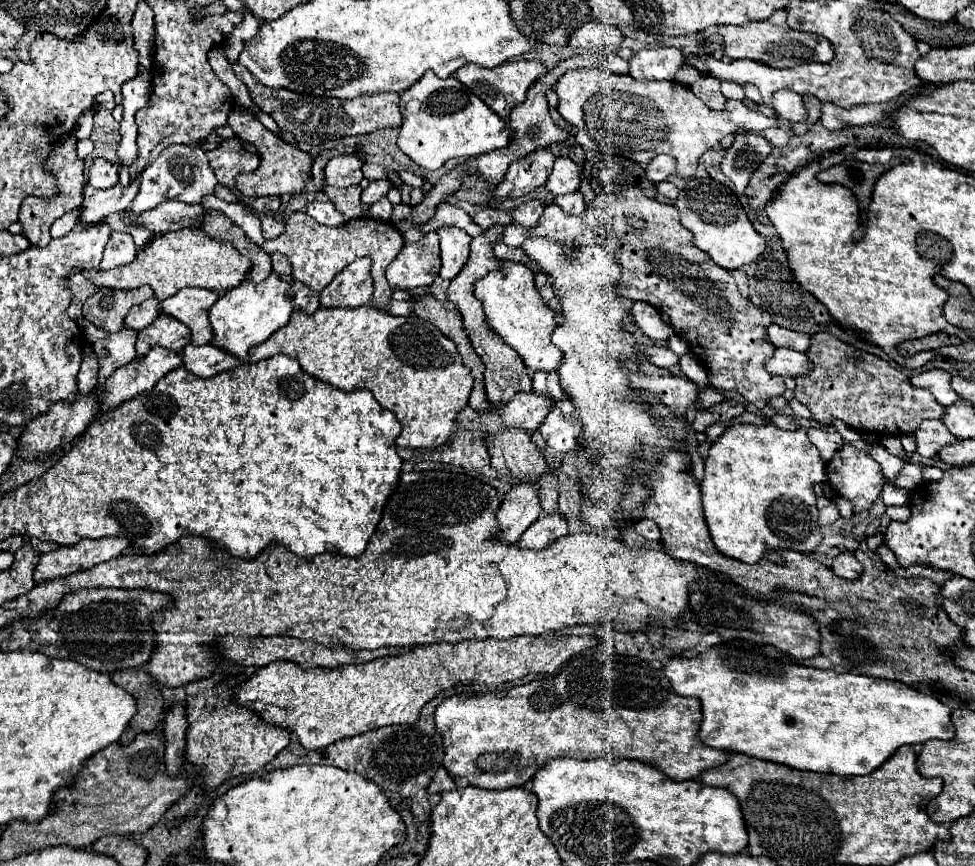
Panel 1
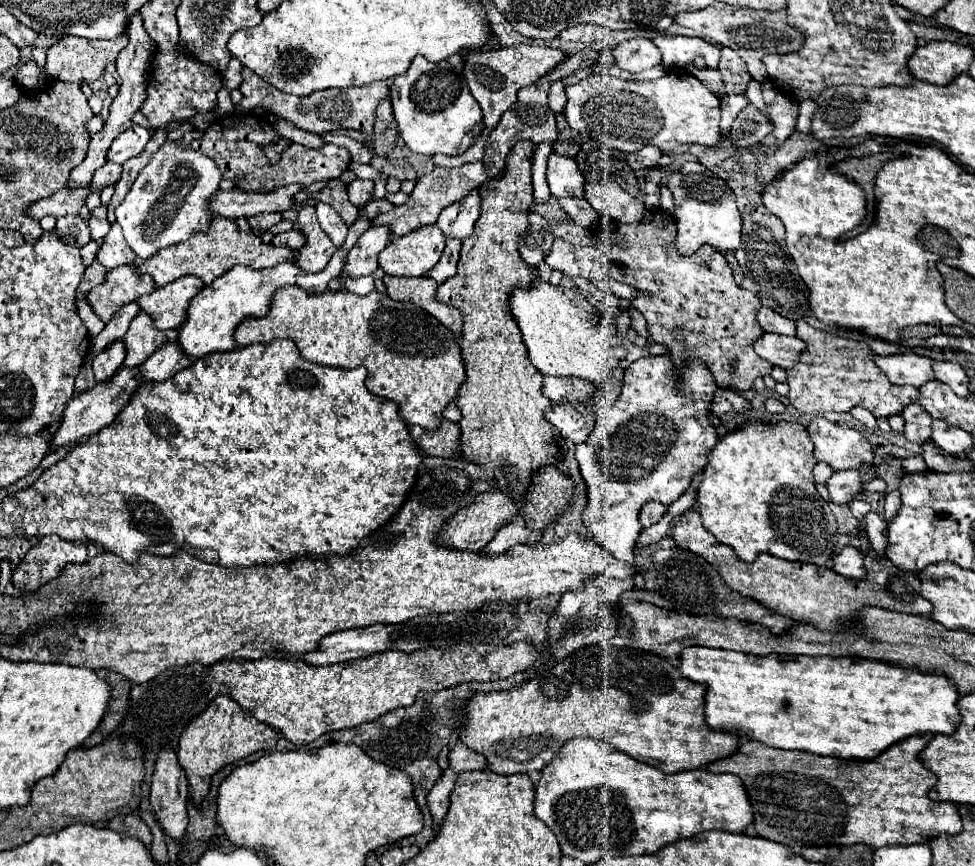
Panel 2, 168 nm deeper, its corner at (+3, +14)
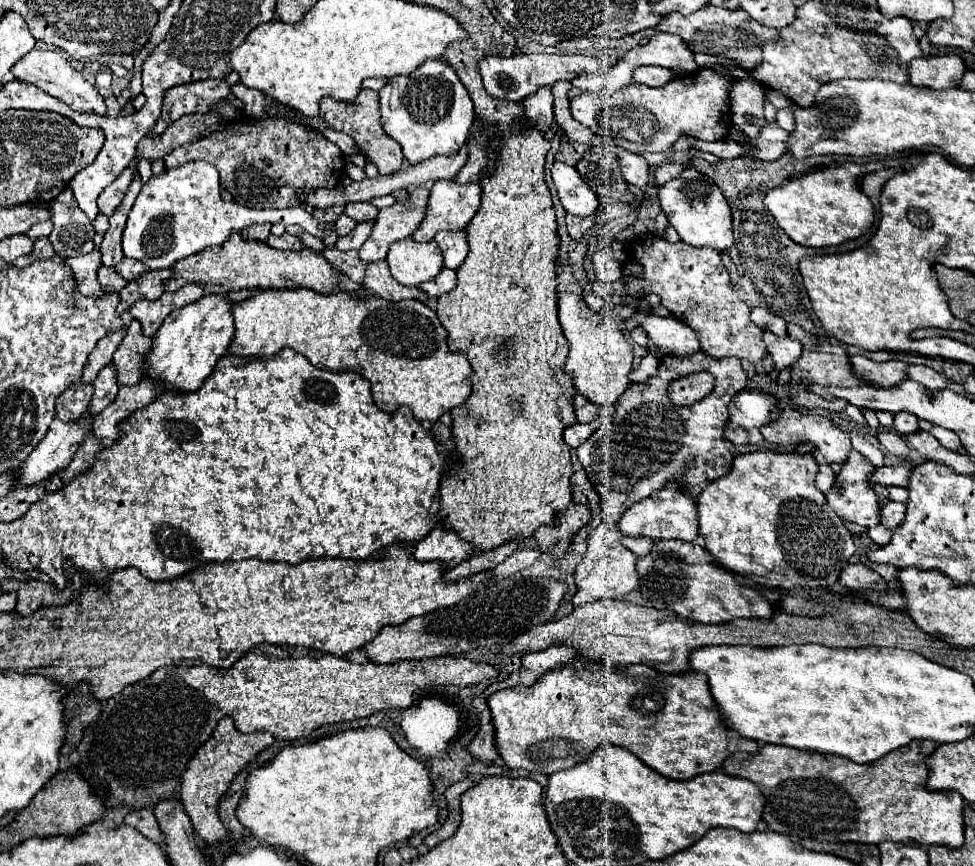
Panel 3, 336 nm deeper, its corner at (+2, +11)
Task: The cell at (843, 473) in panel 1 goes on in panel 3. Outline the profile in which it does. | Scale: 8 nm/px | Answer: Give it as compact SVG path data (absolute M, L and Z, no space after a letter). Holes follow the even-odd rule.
M780 403L780 417L774 423L768 423L766 427L760 427L760 433L764 435L764 439L768 439L770 443L812 443L814 447L814 457L818 465L832 465L832 463L844 463L846 455L850 455L852 451L852 443L850 443L850 435L844 433L840 427L836 427L828 417L820 417L820 415L802 415L796 409L792 409L786 403Z

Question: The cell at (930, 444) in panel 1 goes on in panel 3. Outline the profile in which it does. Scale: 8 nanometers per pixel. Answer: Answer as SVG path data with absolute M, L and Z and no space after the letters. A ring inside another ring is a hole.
M906 411L896 413L896 415L894 415L894 429L896 429L902 437L906 437L906 435L918 431L918 417L912 415L912 413L906 413Z

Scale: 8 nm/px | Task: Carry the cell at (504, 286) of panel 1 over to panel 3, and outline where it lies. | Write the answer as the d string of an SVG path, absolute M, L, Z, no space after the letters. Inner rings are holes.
M558 293L558 321L564 337L570 343L564 369L572 377L576 393L584 395L596 405L616 405L630 383L628 375L632 371L634 359L630 341L624 337L610 315L592 311L586 301L574 293Z

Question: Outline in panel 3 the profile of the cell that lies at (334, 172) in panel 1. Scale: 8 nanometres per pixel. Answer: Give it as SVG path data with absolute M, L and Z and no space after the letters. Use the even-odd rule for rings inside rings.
M240 117L238 123L206 135L190 145L174 149L164 159L164 167L178 167L186 161L204 159L220 171L220 183L232 193L236 203L252 209L284 209L298 205L302 191L338 185L344 175L342 151L322 135L310 133L304 125L286 119L252 119Z

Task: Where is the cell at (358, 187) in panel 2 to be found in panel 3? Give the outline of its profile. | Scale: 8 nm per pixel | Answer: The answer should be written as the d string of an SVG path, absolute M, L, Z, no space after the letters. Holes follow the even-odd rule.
M360 201L360 203L348 203L344 207L344 213L354 221L374 221L378 215L378 209L368 201Z

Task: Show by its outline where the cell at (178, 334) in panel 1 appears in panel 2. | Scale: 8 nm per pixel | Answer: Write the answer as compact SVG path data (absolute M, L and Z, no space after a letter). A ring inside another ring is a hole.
M139 312L131 320L131 326L129 326L127 334L123 336L123 344L125 344L125 352L127 352L123 366L125 368L137 368L157 348L161 348L167 342L175 342L175 340L177 340L177 330L161 332L161 330L153 328L153 322L149 316Z

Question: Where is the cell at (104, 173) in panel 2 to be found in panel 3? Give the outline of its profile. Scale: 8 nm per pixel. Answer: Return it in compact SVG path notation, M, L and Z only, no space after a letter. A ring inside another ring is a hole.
M130 169L122 171L122 175L118 175L118 179L114 179L114 183L110 183L98 197L98 207L100 207L100 213L106 213L106 215L112 215L112 211L120 205L120 201L124 199L126 191L128 191L128 185L132 181L134 173Z

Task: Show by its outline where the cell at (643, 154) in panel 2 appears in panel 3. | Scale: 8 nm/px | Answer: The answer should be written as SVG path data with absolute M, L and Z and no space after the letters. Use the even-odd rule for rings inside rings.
M630 151L620 153L620 169L628 183L644 187L650 179L650 165L642 155L634 155Z

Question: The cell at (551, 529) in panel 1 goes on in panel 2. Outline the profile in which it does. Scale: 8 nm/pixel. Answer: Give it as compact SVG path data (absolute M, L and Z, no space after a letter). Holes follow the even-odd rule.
M511 522L507 526L501 526L495 534L495 538L483 548L483 552L487 554L501 554L507 552L509 548L517 546L517 544L535 544L541 538L543 532L533 532L529 528L525 528L523 522Z

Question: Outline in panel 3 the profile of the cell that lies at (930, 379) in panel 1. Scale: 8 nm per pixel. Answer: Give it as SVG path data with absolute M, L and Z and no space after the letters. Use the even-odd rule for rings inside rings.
M852 355L850 361L852 361L852 367L858 375L862 375L864 379L870 379L882 387L896 387L898 383L908 379L908 375L906 375L908 363L904 363L904 361L876 363L876 361L862 357L862 355Z

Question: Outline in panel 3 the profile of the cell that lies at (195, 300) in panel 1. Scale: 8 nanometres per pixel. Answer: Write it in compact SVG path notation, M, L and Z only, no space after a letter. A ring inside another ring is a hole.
M190 283L176 292L165 292L156 301L140 300L130 307L130 313L134 319L138 319L142 323L144 335L154 337L166 316L173 310L198 300L202 295L204 295L203 289Z

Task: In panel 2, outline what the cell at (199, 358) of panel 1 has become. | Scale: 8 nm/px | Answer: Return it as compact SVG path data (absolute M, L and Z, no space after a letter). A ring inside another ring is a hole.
M165 344L165 348L157 350L145 364L141 364L141 384L147 382L165 382L179 370L187 368L193 358L181 354L177 344Z

